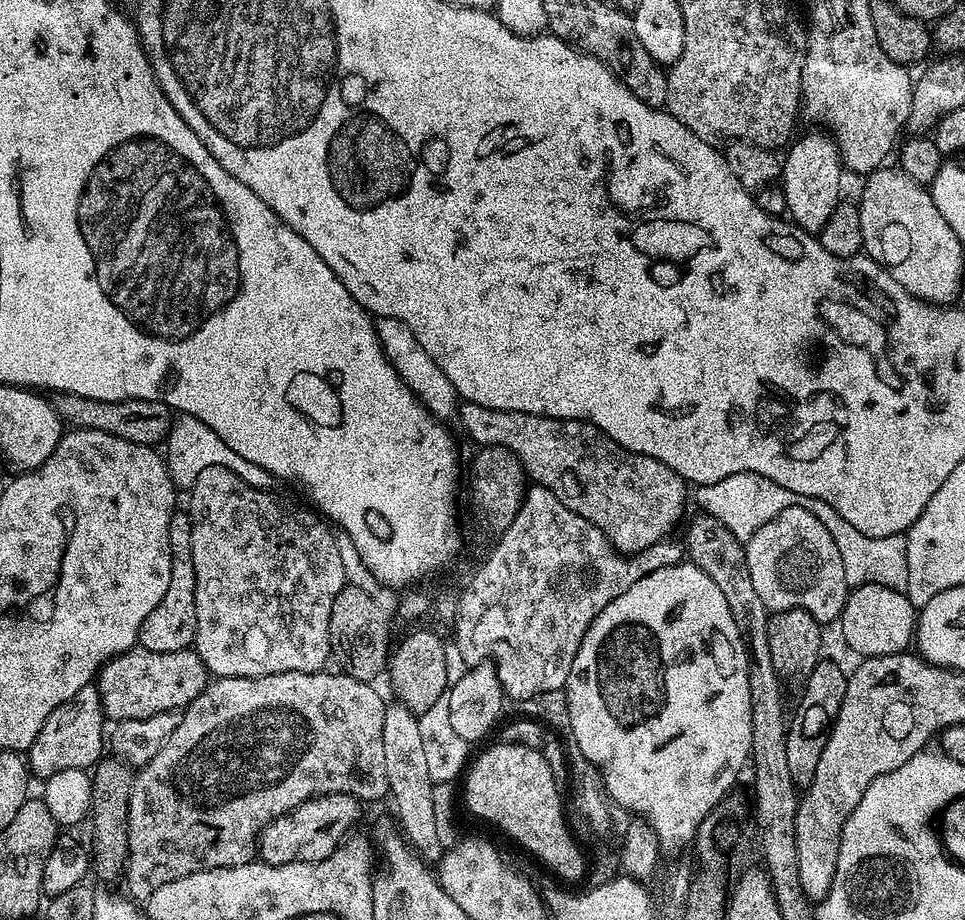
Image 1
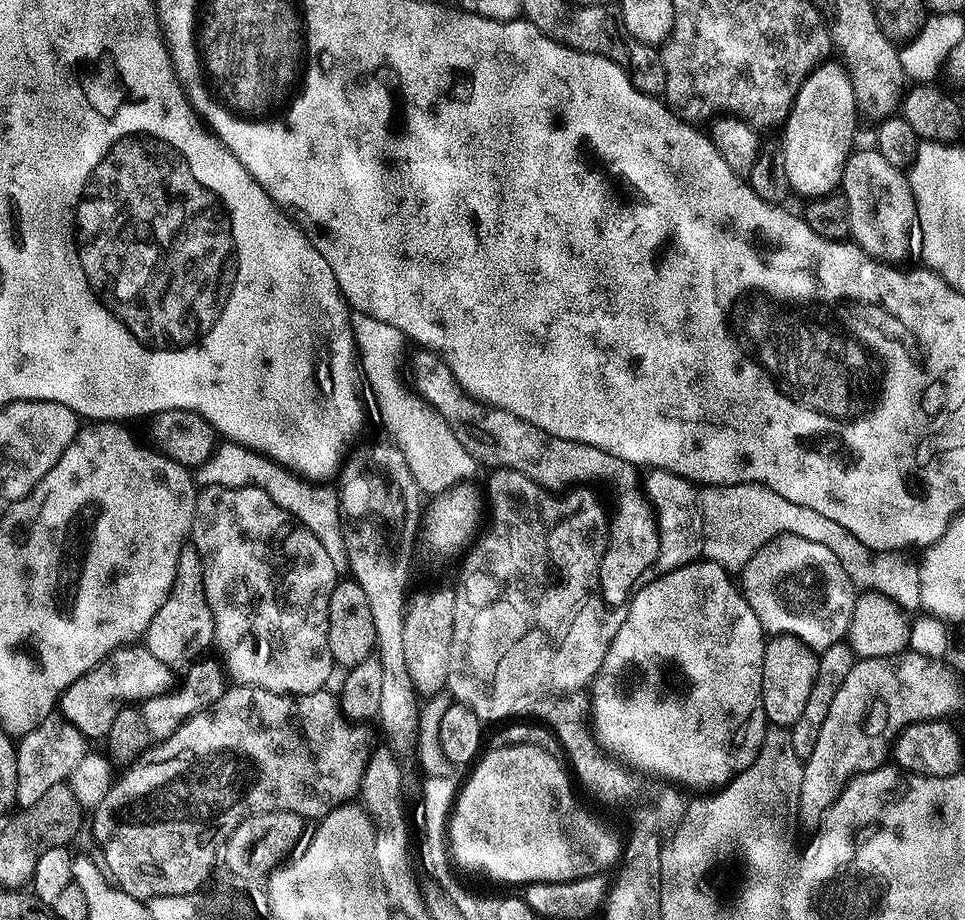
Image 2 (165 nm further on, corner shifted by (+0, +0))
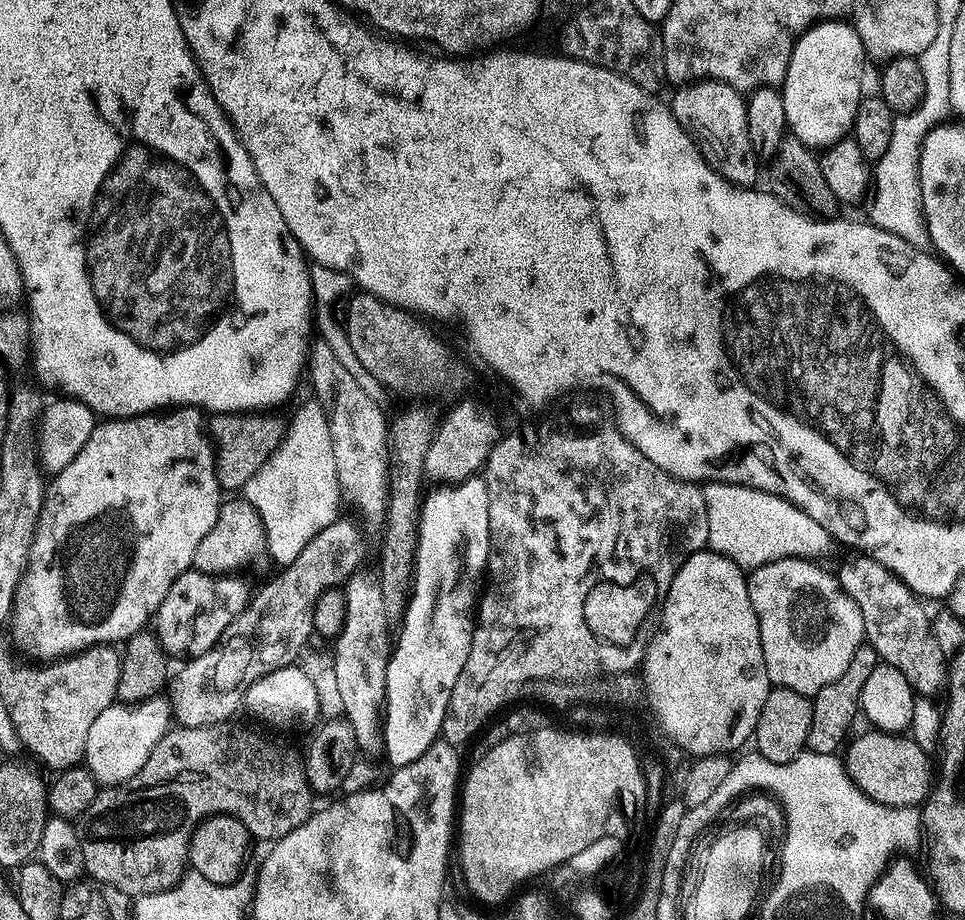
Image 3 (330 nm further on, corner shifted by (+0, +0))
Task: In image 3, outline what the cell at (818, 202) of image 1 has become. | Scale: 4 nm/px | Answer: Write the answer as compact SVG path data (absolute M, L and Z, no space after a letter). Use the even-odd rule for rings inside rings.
M826 20L807 28L796 40L782 85L786 106L786 128L797 136L807 148L823 150L845 139L852 131L854 114L862 99L860 79L864 76L866 53L855 27L844 20Z

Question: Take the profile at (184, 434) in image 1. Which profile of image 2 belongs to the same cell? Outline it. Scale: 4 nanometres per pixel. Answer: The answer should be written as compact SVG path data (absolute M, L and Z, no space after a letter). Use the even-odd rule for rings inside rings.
M231 442L221 443L210 459L201 468L195 469L194 479L197 485L206 488L210 486L257 488L270 494L270 498L274 498L274 502L278 502L282 510L295 516L299 524L306 526L306 530L310 530L310 534L314 534L314 538L322 542L326 554L330 554L330 562L334 562L337 573L342 574L347 571L348 555L340 514L340 498L335 487L327 488L329 486L327 483L313 482L285 468L262 452L255 452L253 448L243 448L240 444Z

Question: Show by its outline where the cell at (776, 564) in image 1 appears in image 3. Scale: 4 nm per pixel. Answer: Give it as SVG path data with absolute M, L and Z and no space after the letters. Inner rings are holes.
M775 560L747 573L750 606L754 606L754 614L760 623L769 685L798 690L798 694L809 698L822 690L822 686L830 686L834 678L840 677L846 666L850 666L854 650L865 643L864 623L858 606L842 590L837 577L816 564L819 563L812 560Z

